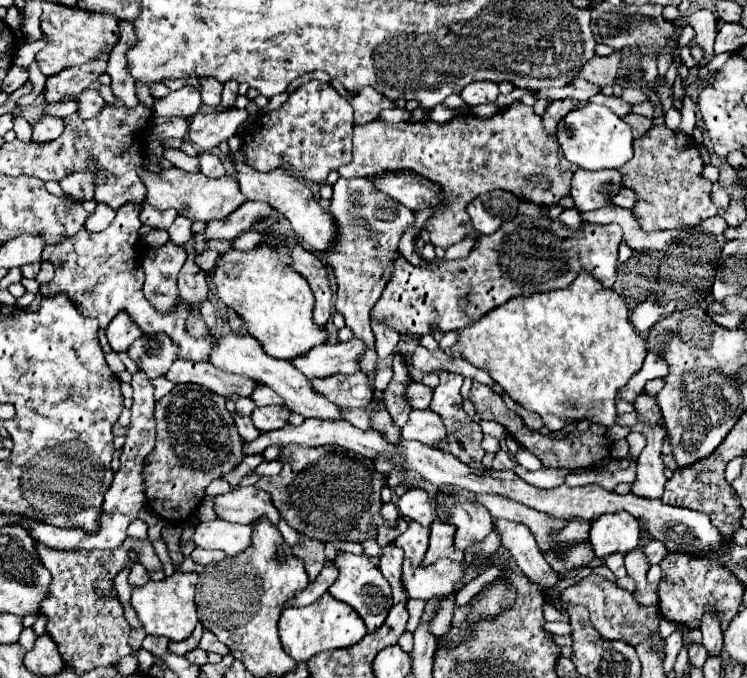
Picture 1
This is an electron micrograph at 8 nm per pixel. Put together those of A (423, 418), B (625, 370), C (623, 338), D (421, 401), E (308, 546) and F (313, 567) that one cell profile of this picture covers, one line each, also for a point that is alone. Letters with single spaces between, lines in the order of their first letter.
A
B C
D
E F

